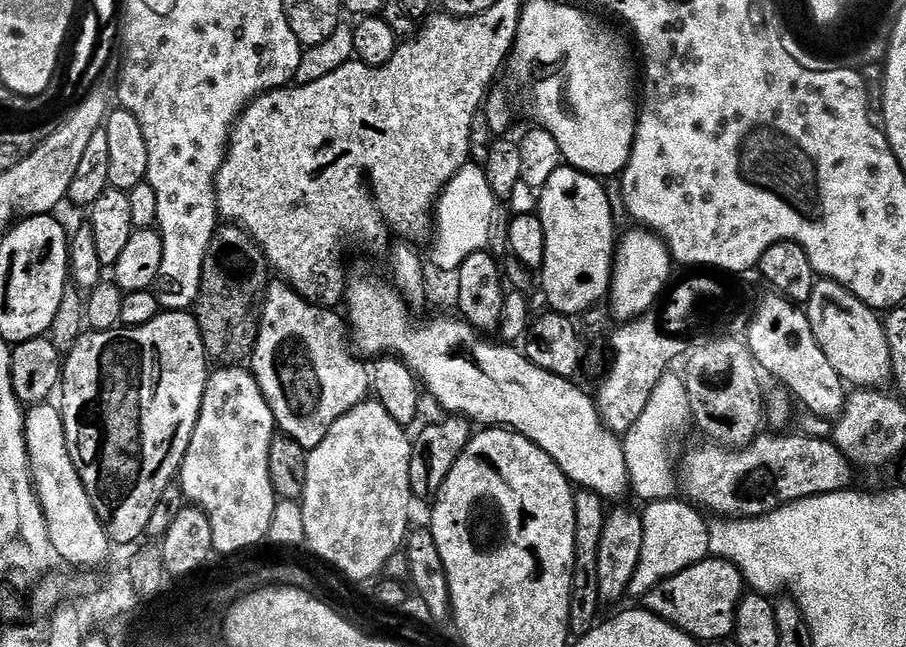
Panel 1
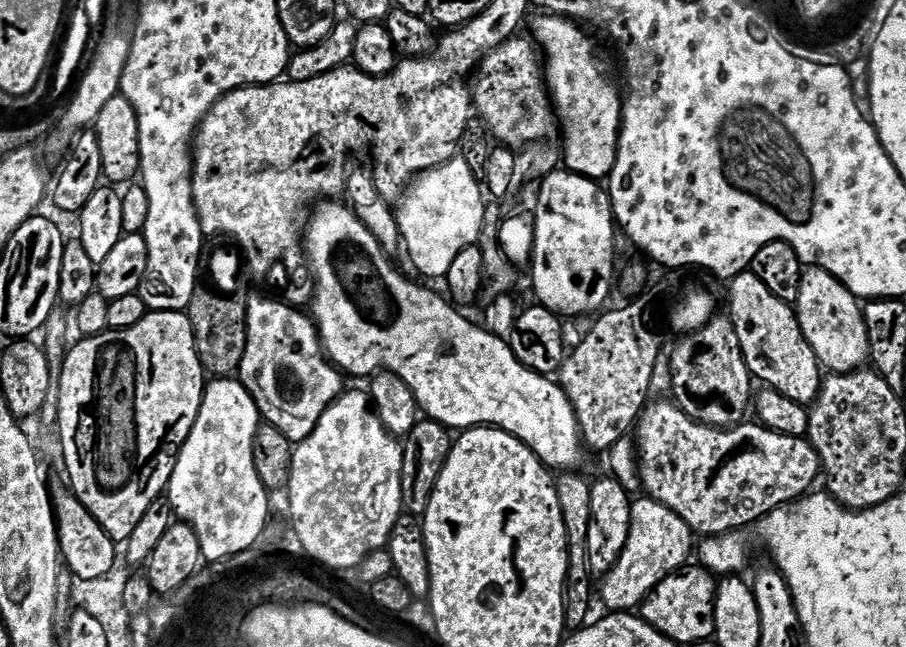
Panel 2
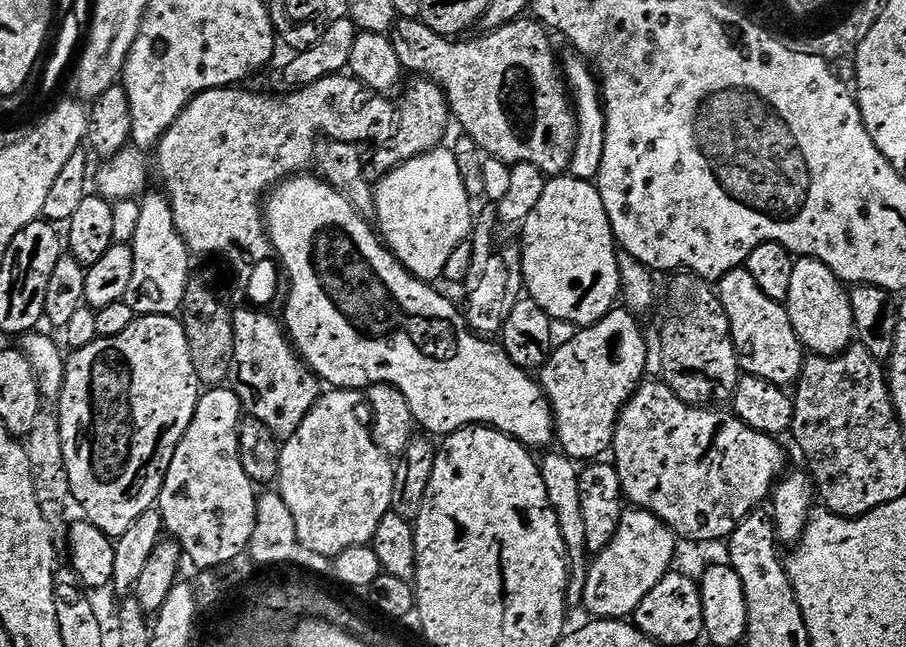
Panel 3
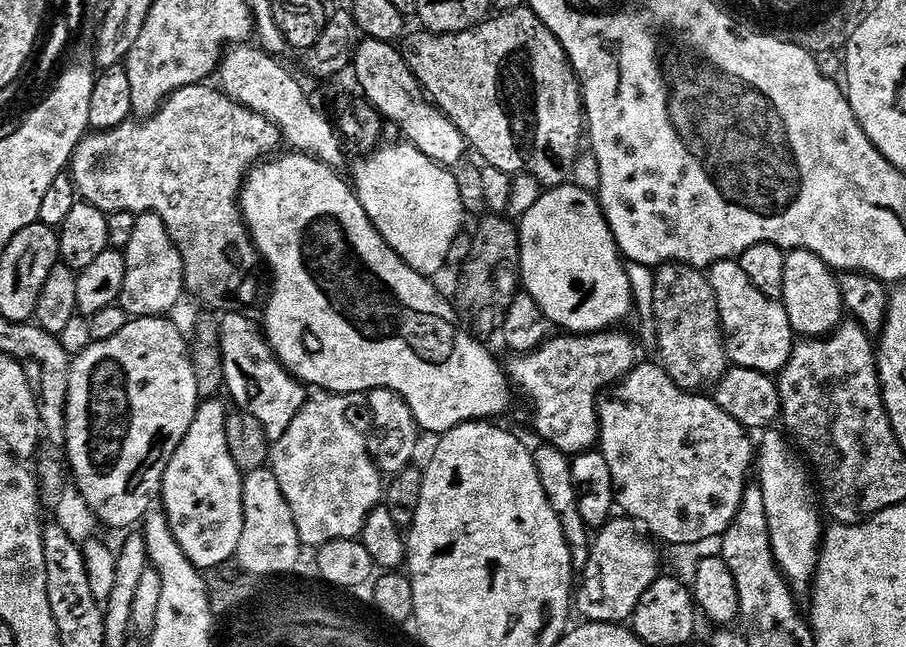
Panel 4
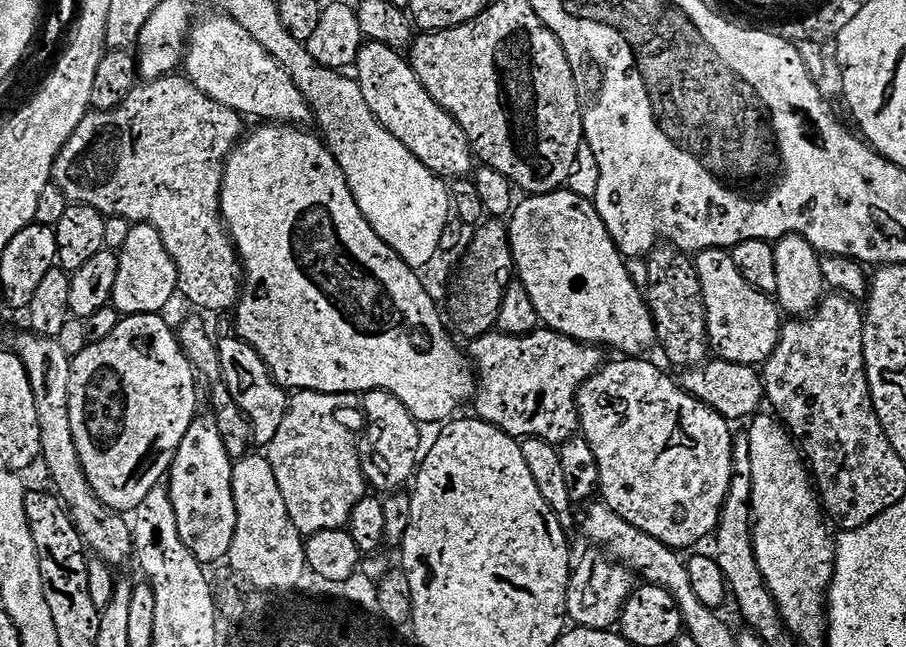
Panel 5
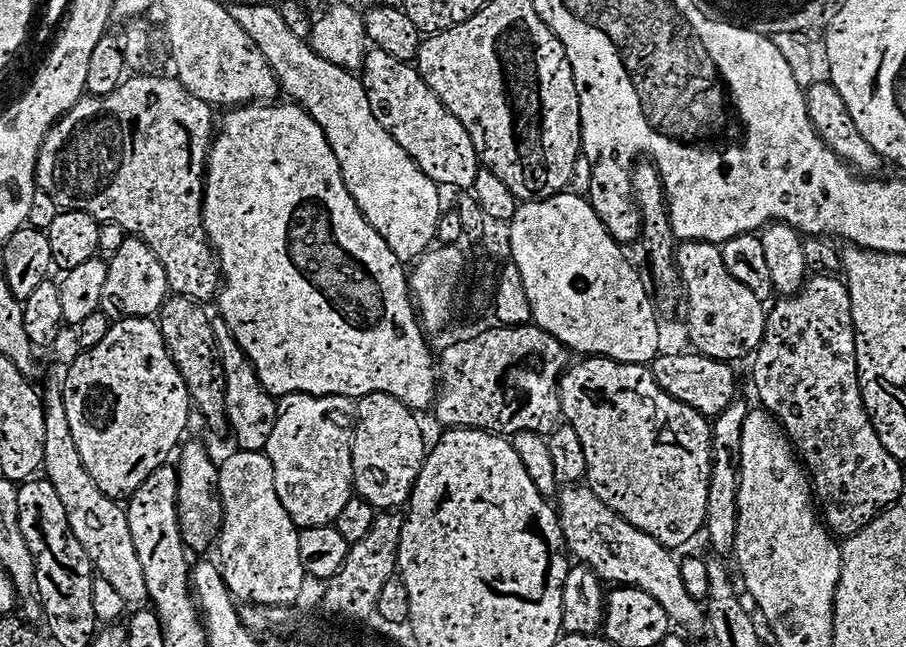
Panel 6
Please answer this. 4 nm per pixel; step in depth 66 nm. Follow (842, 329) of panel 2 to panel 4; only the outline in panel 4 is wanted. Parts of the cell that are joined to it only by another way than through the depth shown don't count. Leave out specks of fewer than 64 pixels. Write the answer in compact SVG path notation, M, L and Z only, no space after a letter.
M804 248L789 251L786 255L782 303L790 318L793 333L800 338L823 338L835 332L846 316L837 273L826 262L822 262L822 258Z

